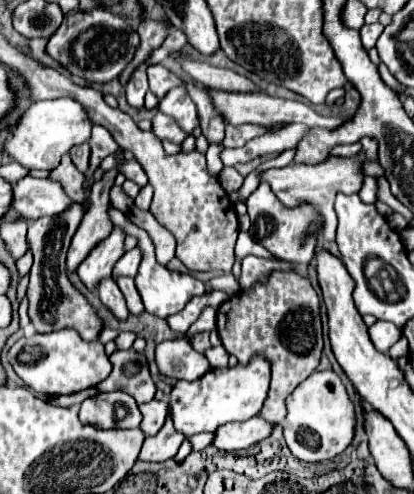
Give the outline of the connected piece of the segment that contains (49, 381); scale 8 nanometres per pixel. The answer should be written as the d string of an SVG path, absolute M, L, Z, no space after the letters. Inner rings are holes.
M62 329L62 331L54 331L54 333L48 333L48 335L32 335L30 339L22 337L18 339L10 349L8 349L8 361L10 365L14 367L16 375L30 387L34 389L36 393L42 393L42 395L68 395L68 393L76 393L76 391L82 391L82 389L88 389L88 387L94 387L96 383L100 383L102 379L106 379L106 375L110 373L110 361L104 353L104 345L100 345L98 341L82 341L78 337L78 333L74 329Z

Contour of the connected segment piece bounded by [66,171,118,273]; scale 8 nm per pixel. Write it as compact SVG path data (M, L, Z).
M106 171L100 181L96 181L90 189L90 207L70 243L68 257L66 257L66 267L68 271L76 271L78 263L92 251L106 235L112 231L112 223L108 219L108 203L110 203L110 187L114 183L118 171Z

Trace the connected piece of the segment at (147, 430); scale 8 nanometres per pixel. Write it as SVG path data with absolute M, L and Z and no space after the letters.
M150 401L140 405L140 413L142 413L142 423L140 429L144 435L154 435L162 429L162 423L168 417L168 403L166 401Z

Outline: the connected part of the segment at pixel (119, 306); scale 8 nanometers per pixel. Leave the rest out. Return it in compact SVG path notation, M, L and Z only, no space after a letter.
M108 277L104 279L100 285L98 285L98 295L100 295L100 301L110 309L110 313L118 319L118 321L126 321L128 319L128 309L126 309L126 301L124 301L124 295L120 293L118 285Z

